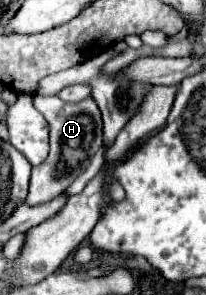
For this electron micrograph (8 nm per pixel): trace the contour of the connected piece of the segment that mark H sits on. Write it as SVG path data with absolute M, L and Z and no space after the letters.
M36 95L34 107L50 123L50 155L42 165L32 169L30 193L28 193L26 205L40 205L40 203L46 203L48 199L58 197L88 167L92 155L102 145L100 109L92 97L82 99L80 103L64 103L56 95L48 95L48 97Z

